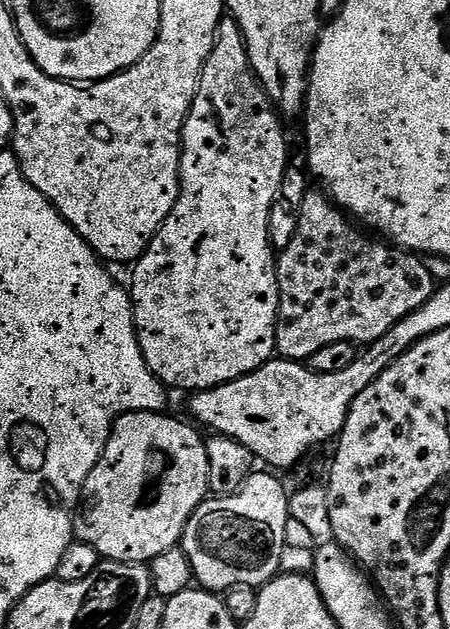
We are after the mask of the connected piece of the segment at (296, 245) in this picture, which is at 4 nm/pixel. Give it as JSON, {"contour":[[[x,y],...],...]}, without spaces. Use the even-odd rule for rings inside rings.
{"contour":[[[323,189],[320,190],[310,191],[301,200],[296,231],[276,259],[276,279],[280,293],[276,317],[276,354],[289,360],[311,359],[312,354],[326,344],[367,344],[378,340],[378,336],[386,336],[386,332],[390,332],[398,320],[422,308],[422,304],[430,300],[434,289],[432,277],[430,272],[426,272],[421,255],[384,240],[375,242],[367,238],[359,230],[361,227],[353,224],[349,215]]]}

